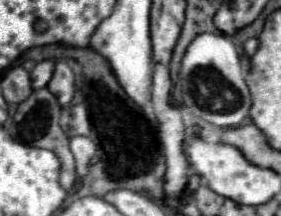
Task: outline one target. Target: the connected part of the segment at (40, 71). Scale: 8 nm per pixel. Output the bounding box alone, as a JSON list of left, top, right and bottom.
[30,60,54,90]

